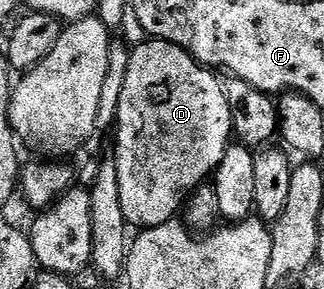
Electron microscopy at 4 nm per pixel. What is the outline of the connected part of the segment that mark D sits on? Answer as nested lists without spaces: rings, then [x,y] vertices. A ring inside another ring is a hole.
[[[170,42],[166,46],[153,46],[153,54],[141,54],[140,59],[143,58],[161,60],[161,66],[145,66],[145,70],[161,70],[161,78],[153,74],[153,82],[149,82],[153,90],[149,90],[149,94],[145,94],[145,78],[141,78],[133,102],[129,102],[129,86],[123,84],[125,102],[119,102],[115,123],[119,201],[126,222],[133,228],[161,226],[164,222],[174,221],[186,199],[217,169],[234,137],[232,108],[228,106],[223,85],[219,80],[217,82],[218,75],[212,69],[202,66],[192,54]]]

